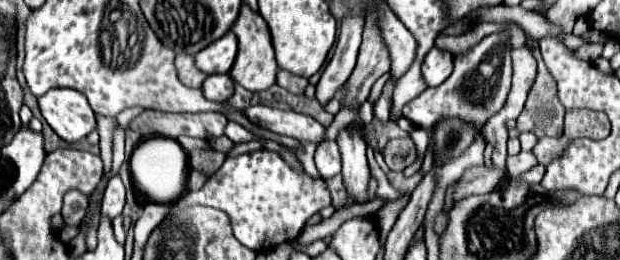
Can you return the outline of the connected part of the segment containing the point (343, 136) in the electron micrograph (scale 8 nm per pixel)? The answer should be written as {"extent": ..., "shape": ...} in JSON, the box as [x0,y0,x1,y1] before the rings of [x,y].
{"extent":[337,124,369,204],"shape":[[[347,124],[339,130],[337,146],[343,160],[343,182],[347,192],[357,198],[359,204],[367,202],[367,184],[369,184],[369,164],[367,164],[367,142],[361,136],[361,128]]]}

